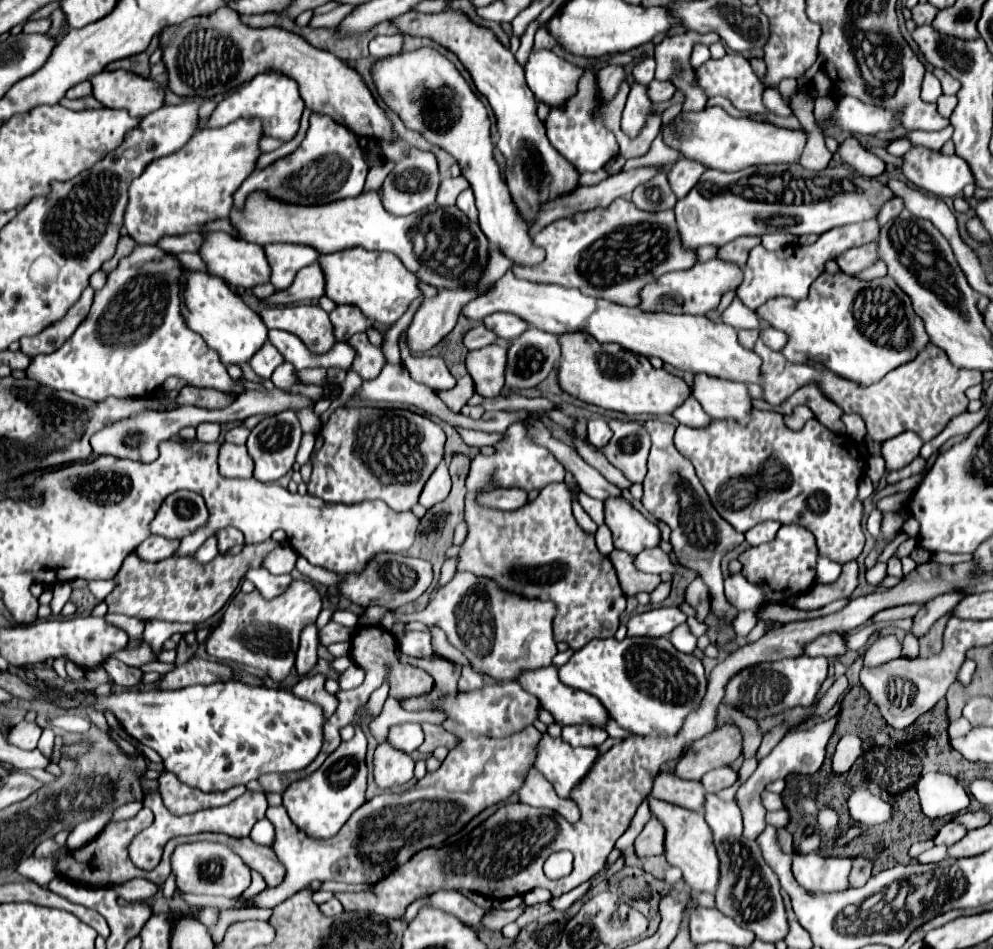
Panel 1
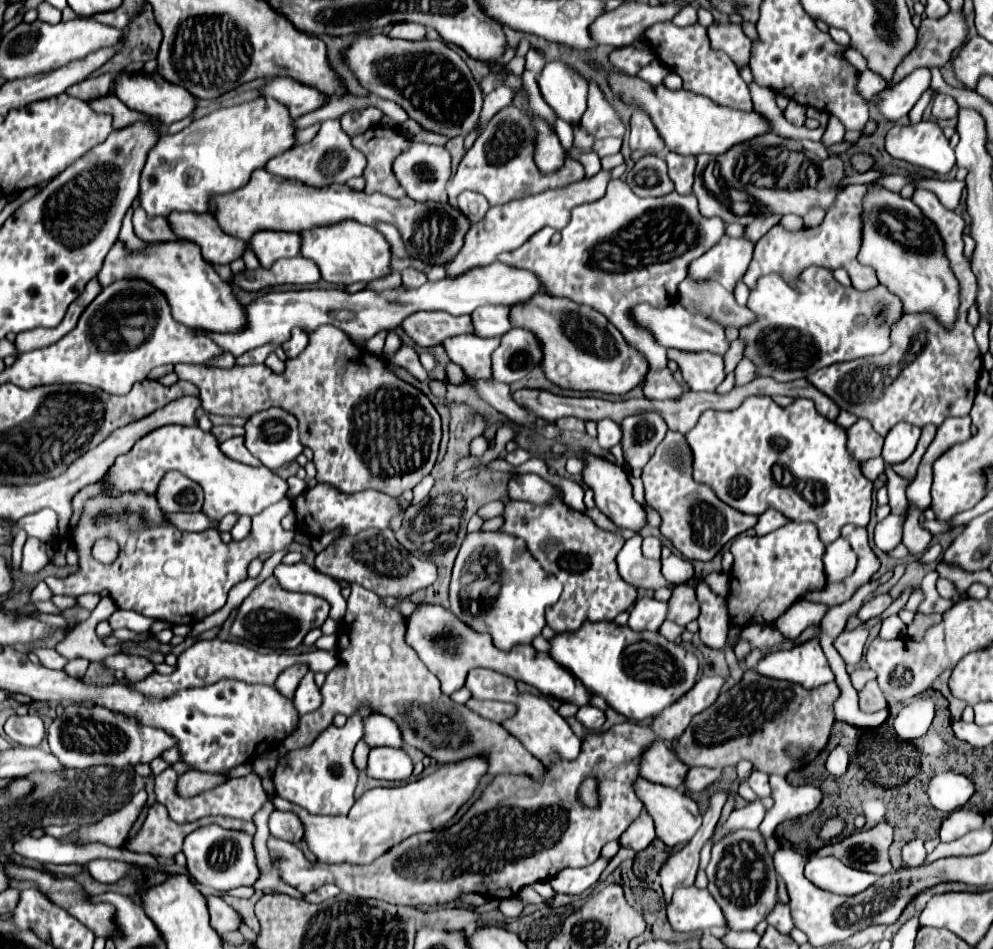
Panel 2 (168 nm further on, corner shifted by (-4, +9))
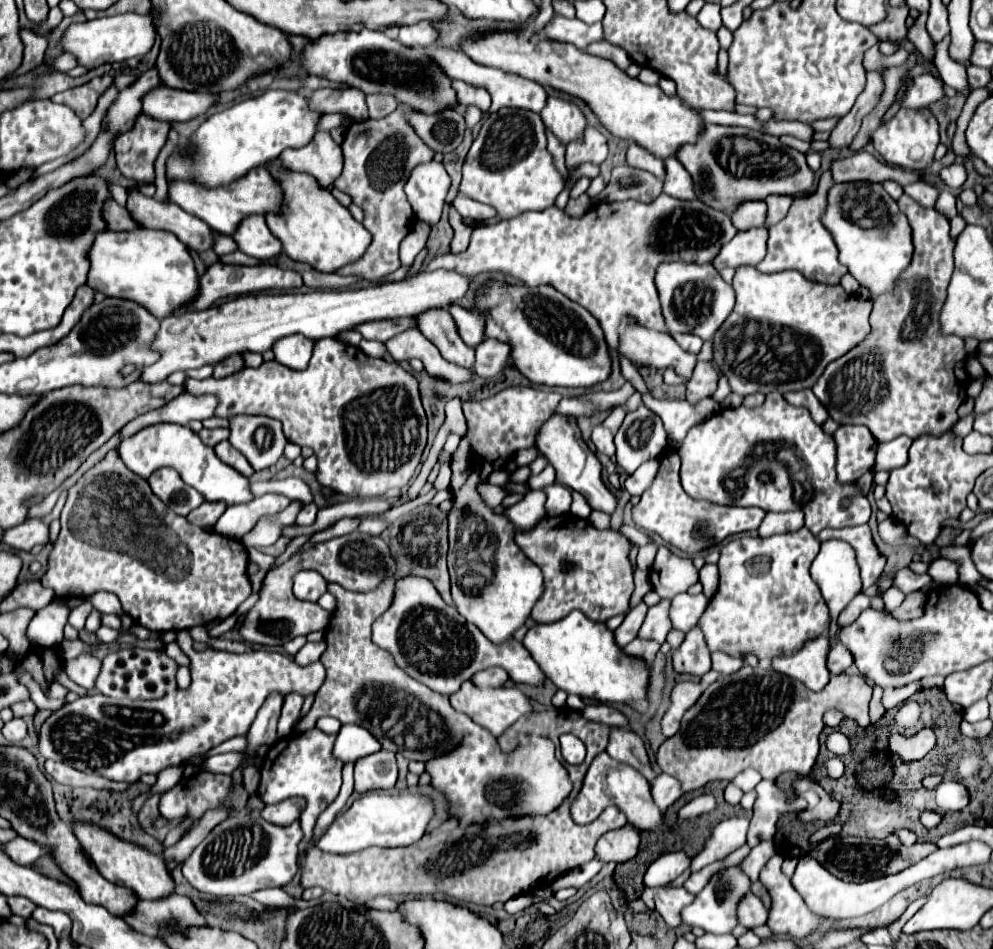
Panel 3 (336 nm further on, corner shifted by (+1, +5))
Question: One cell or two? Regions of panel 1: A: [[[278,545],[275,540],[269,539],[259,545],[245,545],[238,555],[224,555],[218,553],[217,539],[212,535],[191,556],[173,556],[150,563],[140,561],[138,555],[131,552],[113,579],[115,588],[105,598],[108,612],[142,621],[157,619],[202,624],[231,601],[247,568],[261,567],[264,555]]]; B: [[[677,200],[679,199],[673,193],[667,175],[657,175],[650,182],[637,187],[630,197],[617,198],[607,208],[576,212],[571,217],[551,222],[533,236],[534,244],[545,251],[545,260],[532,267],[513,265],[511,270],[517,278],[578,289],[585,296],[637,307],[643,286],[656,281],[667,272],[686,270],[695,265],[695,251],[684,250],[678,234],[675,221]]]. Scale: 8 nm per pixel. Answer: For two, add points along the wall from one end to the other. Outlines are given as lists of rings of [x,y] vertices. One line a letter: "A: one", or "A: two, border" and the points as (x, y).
A: two, border (218, 554), (202, 564), (197, 563), (191, 556)
B: two, border (630, 197), (630, 200), (637, 207), (645, 211), (674, 209)

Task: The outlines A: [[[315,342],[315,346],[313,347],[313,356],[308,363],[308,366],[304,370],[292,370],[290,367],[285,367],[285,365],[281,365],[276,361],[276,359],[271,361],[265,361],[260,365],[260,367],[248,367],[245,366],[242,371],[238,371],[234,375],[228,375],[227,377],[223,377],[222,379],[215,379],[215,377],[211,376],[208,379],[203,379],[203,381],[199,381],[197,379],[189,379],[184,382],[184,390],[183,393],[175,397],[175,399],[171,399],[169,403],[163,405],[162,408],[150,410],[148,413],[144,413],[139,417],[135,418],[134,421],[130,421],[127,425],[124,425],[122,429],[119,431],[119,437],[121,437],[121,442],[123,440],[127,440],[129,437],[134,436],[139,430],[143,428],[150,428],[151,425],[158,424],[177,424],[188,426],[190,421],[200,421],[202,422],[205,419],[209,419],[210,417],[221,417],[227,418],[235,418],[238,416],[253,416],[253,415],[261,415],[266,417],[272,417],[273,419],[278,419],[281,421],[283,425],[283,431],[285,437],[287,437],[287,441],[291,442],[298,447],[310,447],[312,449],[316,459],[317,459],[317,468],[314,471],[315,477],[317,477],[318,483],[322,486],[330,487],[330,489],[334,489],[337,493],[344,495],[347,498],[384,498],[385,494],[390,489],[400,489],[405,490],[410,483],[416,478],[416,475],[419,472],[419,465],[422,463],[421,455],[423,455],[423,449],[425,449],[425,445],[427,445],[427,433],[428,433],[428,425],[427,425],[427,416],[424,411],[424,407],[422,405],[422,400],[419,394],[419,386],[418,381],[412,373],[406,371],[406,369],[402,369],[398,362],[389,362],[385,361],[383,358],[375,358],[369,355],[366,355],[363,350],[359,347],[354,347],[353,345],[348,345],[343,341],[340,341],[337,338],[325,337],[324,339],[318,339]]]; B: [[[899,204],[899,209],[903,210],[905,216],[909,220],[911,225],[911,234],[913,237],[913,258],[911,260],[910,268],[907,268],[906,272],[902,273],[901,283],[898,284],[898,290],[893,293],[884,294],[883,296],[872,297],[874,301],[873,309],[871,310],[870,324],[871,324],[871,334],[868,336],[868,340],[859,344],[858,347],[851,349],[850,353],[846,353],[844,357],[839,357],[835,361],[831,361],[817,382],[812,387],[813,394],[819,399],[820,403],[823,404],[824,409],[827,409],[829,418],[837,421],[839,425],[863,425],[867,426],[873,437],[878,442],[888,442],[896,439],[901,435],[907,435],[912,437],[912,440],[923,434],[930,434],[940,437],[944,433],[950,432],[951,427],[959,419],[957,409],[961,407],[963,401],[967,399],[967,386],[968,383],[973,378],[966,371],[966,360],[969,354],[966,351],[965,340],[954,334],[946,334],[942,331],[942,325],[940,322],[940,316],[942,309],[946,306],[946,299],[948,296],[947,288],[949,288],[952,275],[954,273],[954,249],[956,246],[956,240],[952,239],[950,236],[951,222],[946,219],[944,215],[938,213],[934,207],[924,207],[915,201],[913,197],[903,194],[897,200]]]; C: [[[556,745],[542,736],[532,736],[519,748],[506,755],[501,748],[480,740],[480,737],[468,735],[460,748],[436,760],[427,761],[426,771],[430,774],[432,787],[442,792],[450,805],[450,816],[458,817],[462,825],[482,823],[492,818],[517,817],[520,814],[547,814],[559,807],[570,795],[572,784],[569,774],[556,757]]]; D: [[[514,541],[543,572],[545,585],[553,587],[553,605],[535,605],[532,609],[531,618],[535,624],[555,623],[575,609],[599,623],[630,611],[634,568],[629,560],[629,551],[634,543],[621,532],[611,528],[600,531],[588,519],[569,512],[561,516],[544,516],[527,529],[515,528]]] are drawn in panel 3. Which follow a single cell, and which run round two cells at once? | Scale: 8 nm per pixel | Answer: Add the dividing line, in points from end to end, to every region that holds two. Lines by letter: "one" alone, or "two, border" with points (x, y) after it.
A: two, border (184, 390), (195, 395), (212, 395), (217, 401), (213, 412), (214, 415)
B: one
C: one
D: one

